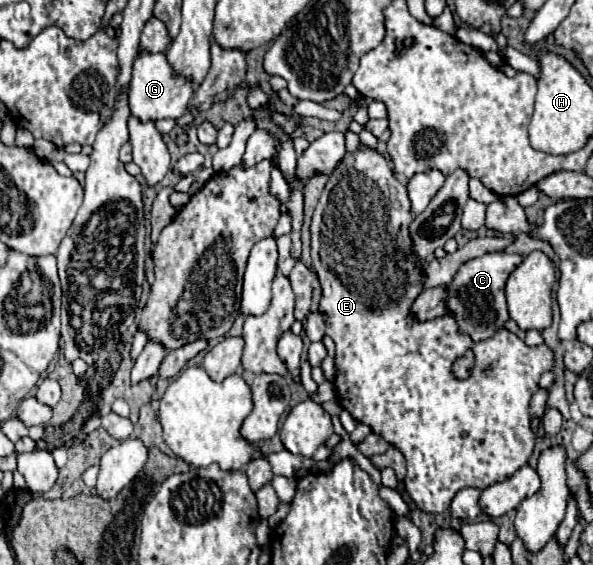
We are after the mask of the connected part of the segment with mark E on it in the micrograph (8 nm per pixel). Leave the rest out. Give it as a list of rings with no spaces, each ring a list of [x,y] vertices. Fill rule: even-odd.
[[[361,148],[353,154],[347,154],[341,164],[337,164],[337,168],[333,170],[321,198],[319,204],[315,208],[313,214],[313,222],[311,222],[311,258],[313,258],[313,270],[319,276],[319,284],[323,288],[323,298],[319,302],[319,312],[325,314],[325,324],[327,324],[327,336],[333,338],[335,342],[335,392],[337,392],[337,402],[341,404],[341,408],[345,408],[357,422],[367,424],[377,436],[385,438],[389,444],[393,444],[395,448],[401,450],[401,454],[407,460],[407,476],[405,476],[405,488],[407,494],[413,498],[413,502],[417,504],[419,510],[429,512],[429,514],[439,514],[445,512],[453,500],[453,496],[463,490],[463,488],[487,488],[491,484],[503,482],[505,478],[513,476],[521,466],[527,464],[533,446],[535,446],[535,434],[529,428],[531,416],[529,416],[529,400],[531,396],[539,390],[539,378],[543,372],[551,370],[553,366],[553,352],[541,344],[541,346],[533,346],[529,348],[523,340],[519,340],[515,334],[511,334],[509,330],[497,330],[495,336],[487,338],[487,340],[471,340],[471,336],[461,334],[457,320],[447,314],[447,316],[439,316],[433,320],[425,320],[419,322],[413,314],[411,314],[411,304],[417,300],[417,296],[423,292],[423,282],[425,282],[425,272],[419,270],[419,264],[415,260],[413,254],[413,242],[409,236],[409,224],[413,222],[413,212],[411,212],[411,202],[409,202],[409,194],[403,182],[399,182],[399,178],[395,178],[391,166],[387,164],[387,160],[377,154],[377,150],[371,148]],[[467,348],[471,348],[475,352],[475,366],[471,370],[471,378],[467,380],[457,380],[451,374],[451,364],[455,358],[459,358]]]

